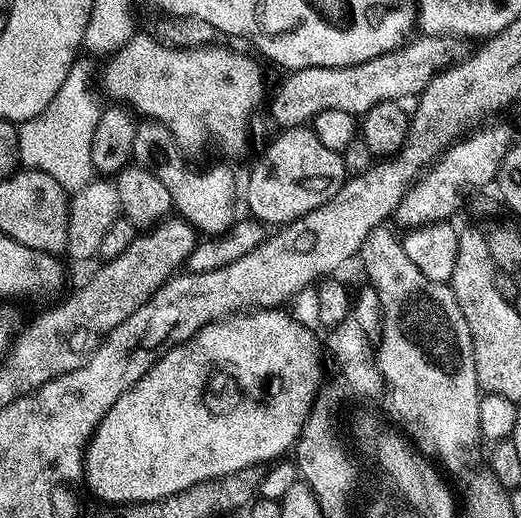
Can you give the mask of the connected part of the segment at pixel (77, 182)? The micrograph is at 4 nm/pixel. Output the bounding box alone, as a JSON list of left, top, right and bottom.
[17,60,100,195]

